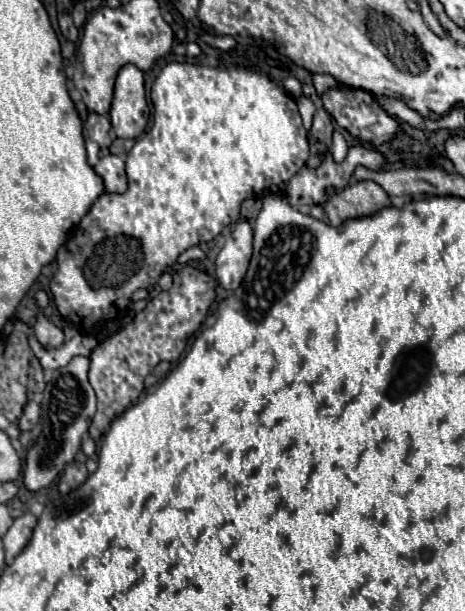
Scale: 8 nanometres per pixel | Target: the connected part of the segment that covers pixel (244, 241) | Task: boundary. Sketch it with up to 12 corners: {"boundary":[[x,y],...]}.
{"boundary":[[239,221],[215,261],[223,289],[241,285],[253,229]]}

